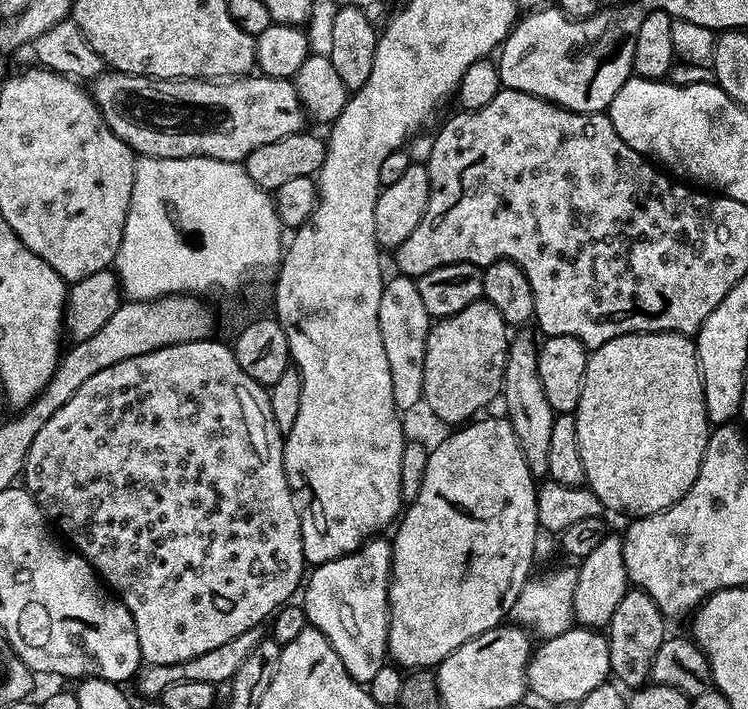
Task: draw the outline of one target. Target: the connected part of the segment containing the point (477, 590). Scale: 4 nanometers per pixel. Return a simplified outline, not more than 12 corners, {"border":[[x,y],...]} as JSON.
{"border":[[449,431],[391,537],[388,655],[435,669],[530,579],[538,484]]}

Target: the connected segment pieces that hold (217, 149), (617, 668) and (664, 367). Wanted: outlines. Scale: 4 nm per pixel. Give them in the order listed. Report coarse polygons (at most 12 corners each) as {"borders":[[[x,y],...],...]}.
{"borders":[[[105,70],[110,130],[154,158],[243,162],[305,131],[291,79]],[[629,587],[606,635],[611,675],[625,689],[649,679],[666,639],[664,613]],[[631,332],[588,357],[574,413],[601,505],[694,486],[710,425],[696,341]]]}

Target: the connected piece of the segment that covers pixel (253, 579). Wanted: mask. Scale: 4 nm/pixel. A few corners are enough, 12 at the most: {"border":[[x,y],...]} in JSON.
{"border":[[99,370],[24,466],[145,665],[305,579],[265,385]]}

